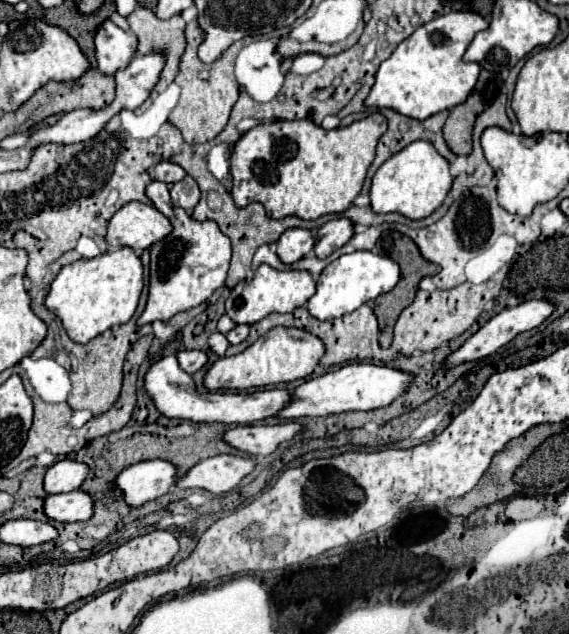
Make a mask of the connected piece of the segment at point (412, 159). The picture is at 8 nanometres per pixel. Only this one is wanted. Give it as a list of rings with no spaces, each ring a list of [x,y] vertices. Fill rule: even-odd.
[[[414,141],[392,155],[372,177],[370,201],[376,213],[402,213],[408,219],[424,219],[434,213],[452,187],[448,161],[428,141]]]

